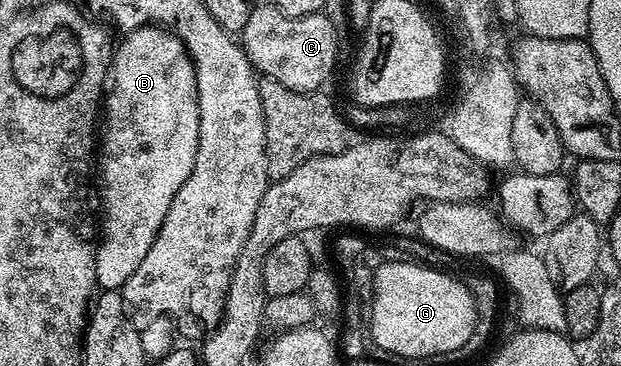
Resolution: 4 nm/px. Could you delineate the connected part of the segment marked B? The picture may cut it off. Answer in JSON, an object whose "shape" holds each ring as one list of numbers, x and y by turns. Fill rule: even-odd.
{"shape":[[147,26,137,28,135,32,125,33,122,45,117,45,110,61,108,73,108,91,104,96,104,120,106,125,100,128,100,164,102,160,102,188,100,184,100,239,96,244,96,278,98,288,102,290,121,290,128,278,136,274,136,266,144,262,148,250,152,250,152,242,156,242,156,234,172,206,172,198,184,186,184,182,192,174,192,166,196,162,196,150,198,149,198,135,200,134,200,110,198,109,198,87,196,86,196,74,194,73,194,61,190,53,182,45,182,39,173,31,162,26]]}

